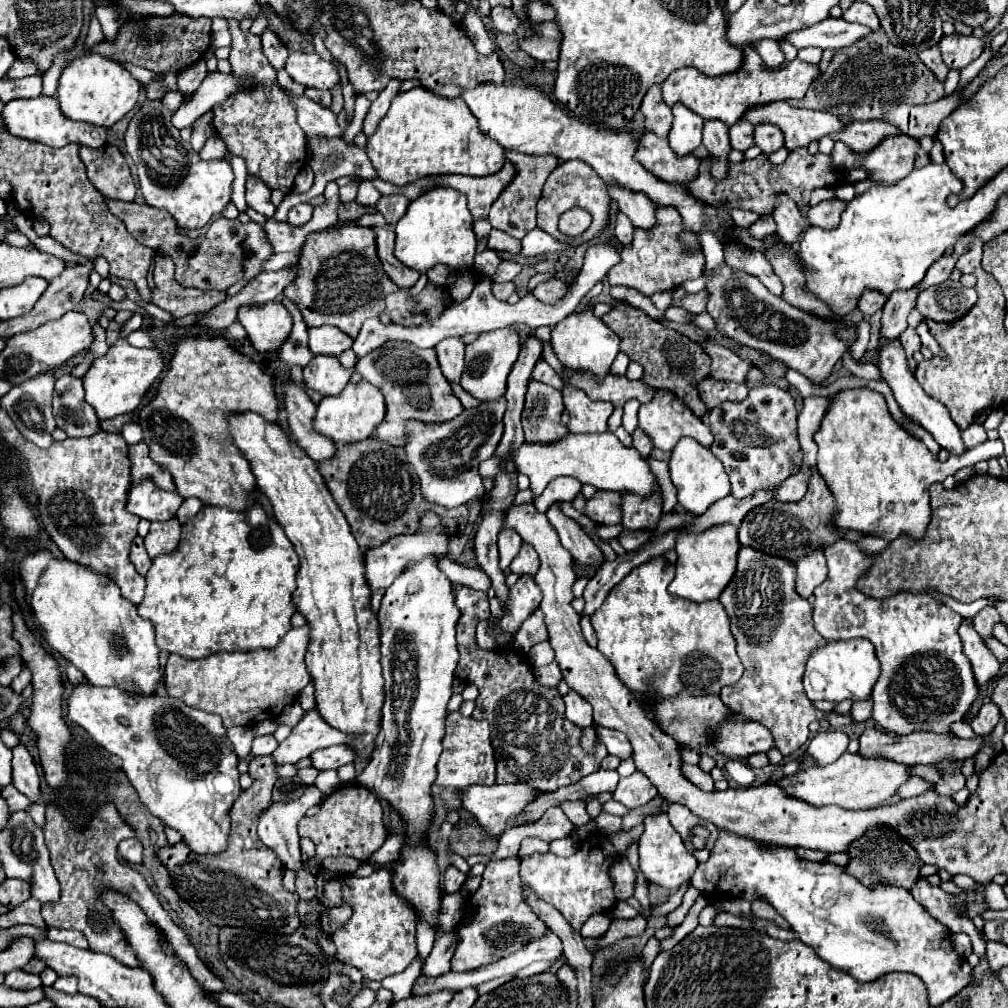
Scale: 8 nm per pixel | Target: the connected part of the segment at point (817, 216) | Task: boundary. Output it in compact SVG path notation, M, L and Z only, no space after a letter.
M823 200L817 206L807 208L807 220L819 228L835 228L839 224L839 214L845 208L845 202Z

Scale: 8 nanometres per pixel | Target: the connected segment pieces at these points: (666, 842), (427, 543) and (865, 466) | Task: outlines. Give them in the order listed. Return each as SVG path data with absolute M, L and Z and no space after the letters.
M665 812L651 814L645 818L643 824L645 824L645 830L639 838L639 864L645 878L669 890L677 890L679 886L687 884L697 868L697 860L693 854L687 852L681 836L677 836L675 828L669 824L667 814Z
M427 512L421 520L421 532L417 534L403 534L403 536L393 536L389 538L385 544L381 546L373 546L365 552L365 578L367 584L371 588L371 592L377 590L385 590L393 584L393 580L397 578L397 574L407 566L407 562L413 560L421 560L425 556L437 556L443 558L447 552L447 536L443 534L443 526L439 522L439 518L433 512Z
M865 386L839 390L829 398L831 404L819 430L813 434L813 440L819 446L817 470L837 502L835 524L839 528L871 532L887 540L895 540L901 532L921 538L931 520L929 486L933 482L943 482L963 466L991 460L1004 452L1003 443L997 438L965 450L965 456L949 456L943 464L933 460L931 452L919 438L893 420L887 402L879 392Z

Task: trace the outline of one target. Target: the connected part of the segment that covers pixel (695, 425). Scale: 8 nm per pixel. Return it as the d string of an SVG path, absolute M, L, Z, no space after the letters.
M657 390L651 402L641 404L639 428L653 440L653 446L659 450L673 450L673 444L677 444L677 440L683 436L695 438L701 446L711 446L711 442L713 442L713 434L711 434L709 426L703 420L699 420L697 416L693 416L693 412L689 412L687 404L681 398L673 396L673 392L665 392L665 390Z

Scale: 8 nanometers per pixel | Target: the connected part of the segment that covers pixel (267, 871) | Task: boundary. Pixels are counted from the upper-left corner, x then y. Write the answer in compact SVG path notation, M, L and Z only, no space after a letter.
M255 756L249 764L255 778L253 788L243 790L231 808L231 832L227 848L219 854L197 854L185 842L163 846L157 860L169 870L175 892L203 918L215 926L245 926L259 932L291 934L299 926L297 896L289 894L283 884L285 866L271 848L265 848L257 836L259 812L269 806L271 788L277 782L277 764L273 756Z

